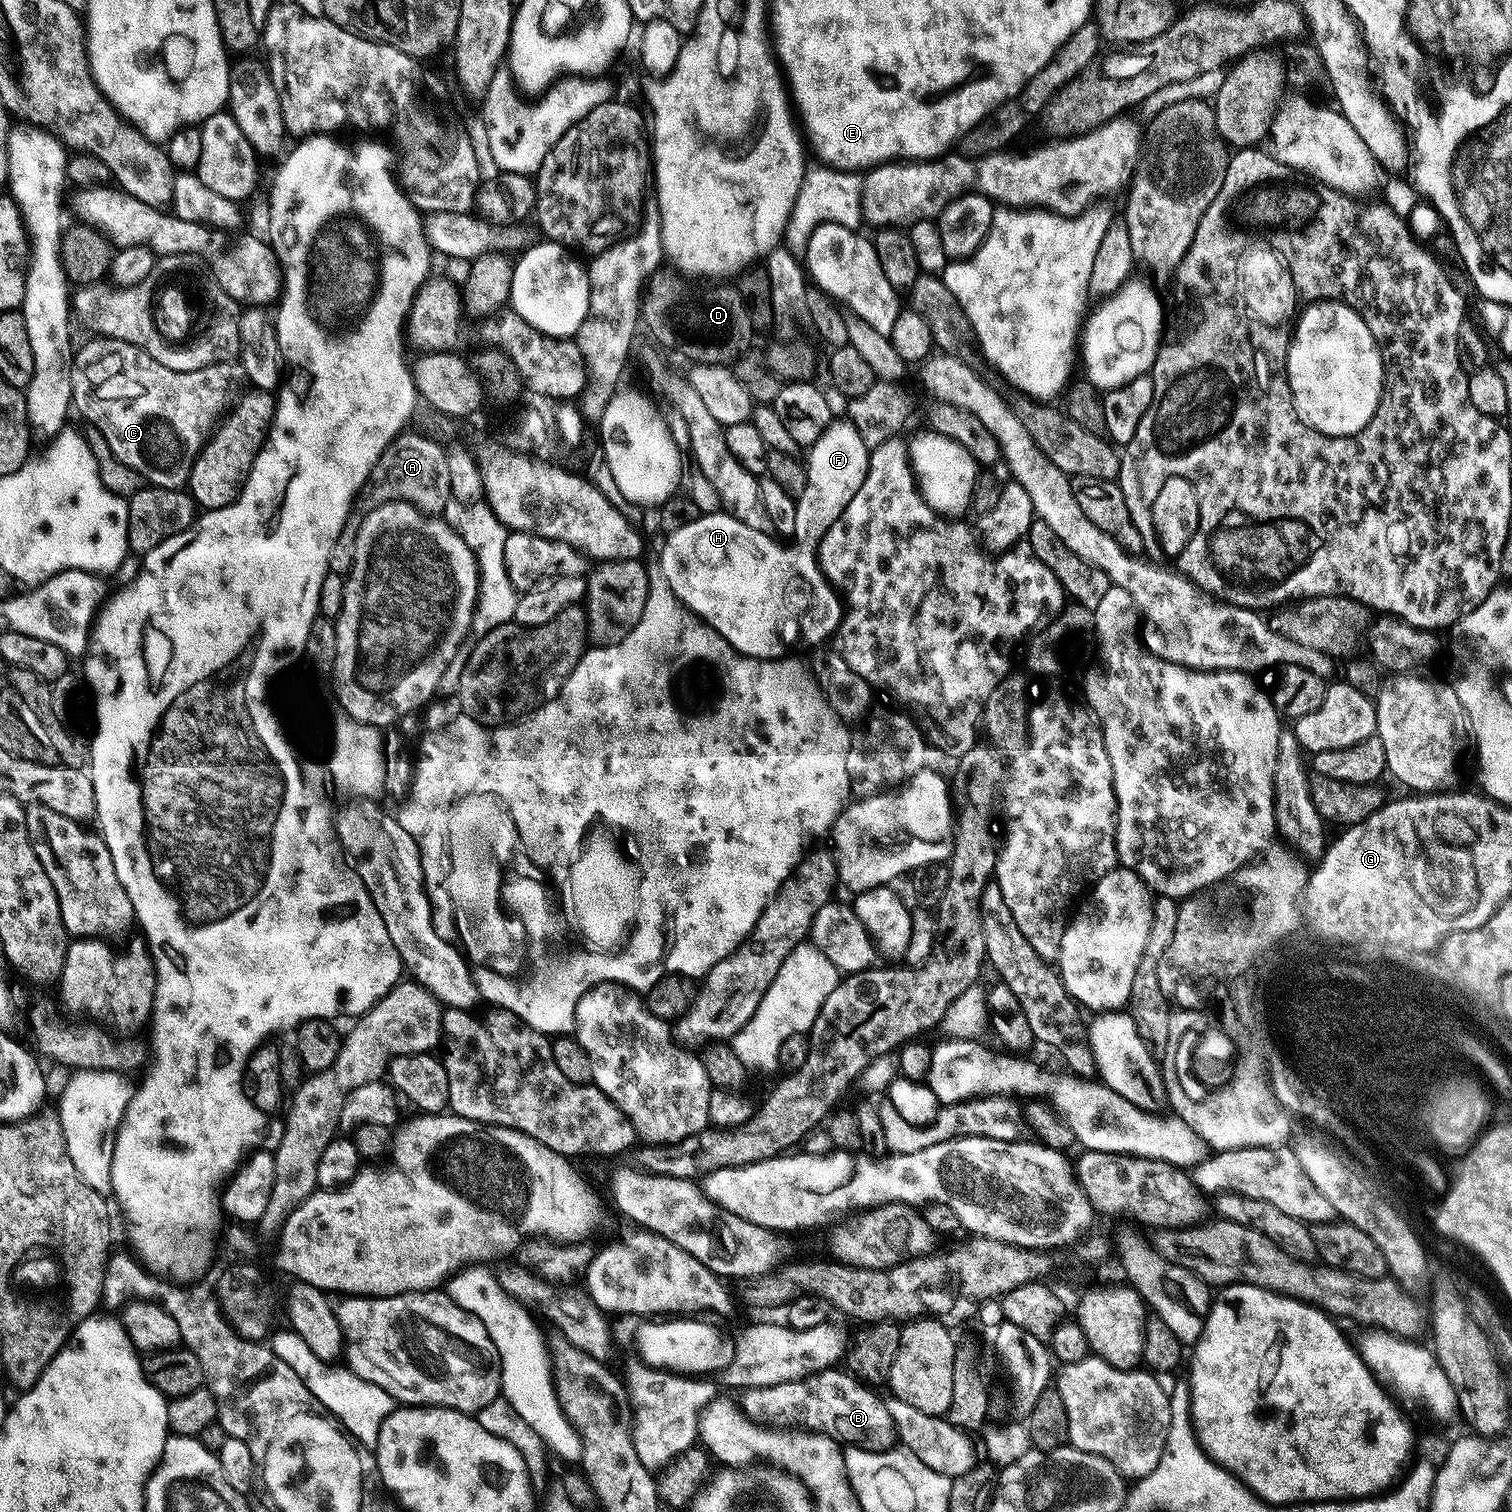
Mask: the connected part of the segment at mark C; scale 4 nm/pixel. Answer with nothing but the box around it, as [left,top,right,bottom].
[68,338,242,489]

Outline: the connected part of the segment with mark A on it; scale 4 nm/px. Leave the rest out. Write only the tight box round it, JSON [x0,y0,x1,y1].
[328,430,452,576]

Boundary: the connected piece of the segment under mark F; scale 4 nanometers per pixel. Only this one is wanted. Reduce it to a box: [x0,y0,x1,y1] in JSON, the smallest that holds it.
[795,422,870,540]

